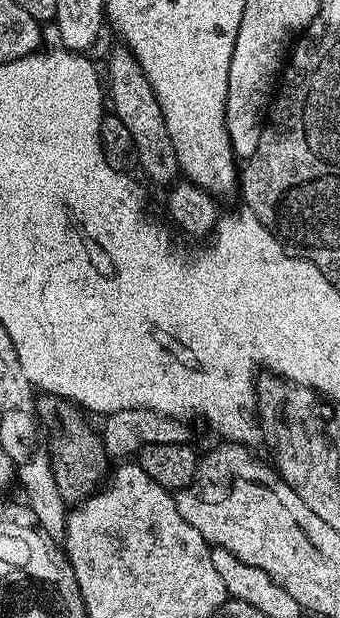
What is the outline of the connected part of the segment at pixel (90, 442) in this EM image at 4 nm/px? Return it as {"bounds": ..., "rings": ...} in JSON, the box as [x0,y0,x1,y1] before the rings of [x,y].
{"bounds":[35,393,111,504],"rings":[[[41,393],[36,396],[35,402],[37,422],[44,430],[45,427],[49,430],[47,450],[55,485],[59,485],[59,493],[66,504],[82,503],[106,482],[111,471],[111,459],[105,453],[102,436],[96,430],[93,432],[92,425],[85,420],[86,412],[72,399]]]}

